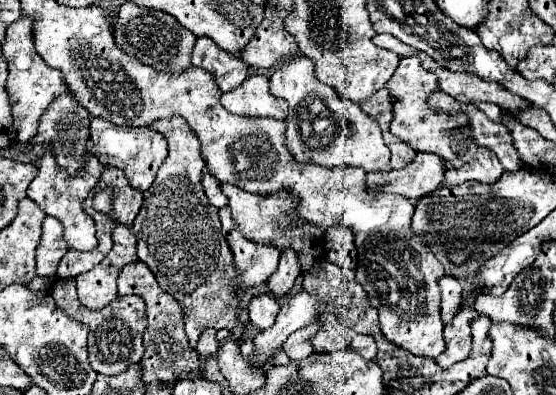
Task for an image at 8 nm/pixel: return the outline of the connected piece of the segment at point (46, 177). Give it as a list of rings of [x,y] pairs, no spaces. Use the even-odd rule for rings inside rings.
[[[47,150],[39,160],[37,160],[37,168],[39,174],[35,176],[35,180],[29,184],[27,188],[27,198],[31,198],[45,214],[55,216],[61,224],[63,224],[63,236],[65,242],[69,244],[71,250],[93,250],[97,246],[97,238],[95,238],[95,222],[85,214],[83,210],[83,200],[87,198],[87,194],[91,192],[91,188],[97,184],[97,180],[101,178],[101,172],[107,168],[103,166],[97,156],[89,154],[85,168],[77,174],[77,176],[67,176],[65,170],[57,168],[55,156],[51,150]]]

